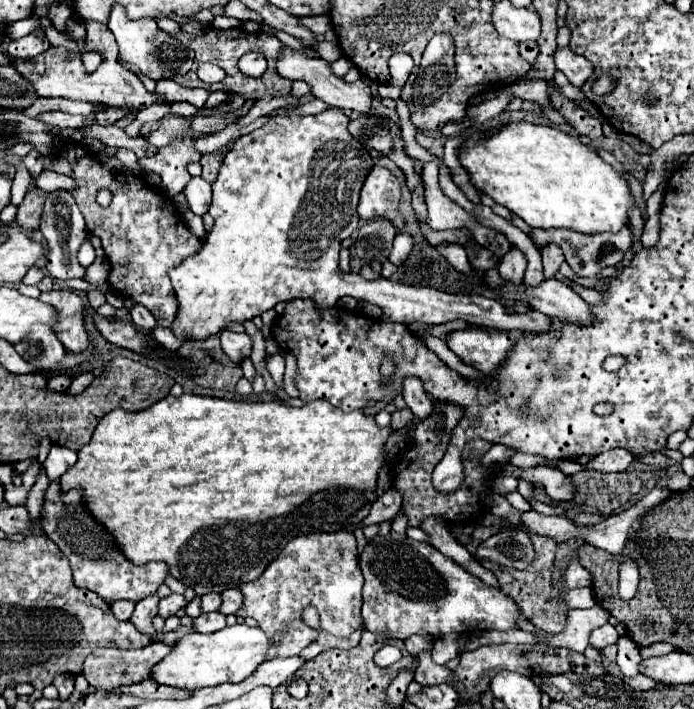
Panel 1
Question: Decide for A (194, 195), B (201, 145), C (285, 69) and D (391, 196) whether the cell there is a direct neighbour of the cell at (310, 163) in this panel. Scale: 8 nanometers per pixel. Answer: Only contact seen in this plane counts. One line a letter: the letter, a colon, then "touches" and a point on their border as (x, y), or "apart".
A: touches (211, 199)
B: touches (257, 128)
C: touches (336, 107)
D: touches (361, 189)

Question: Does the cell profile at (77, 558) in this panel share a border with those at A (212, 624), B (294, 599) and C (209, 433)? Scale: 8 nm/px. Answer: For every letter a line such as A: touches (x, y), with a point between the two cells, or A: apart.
A: apart
B: apart
C: touches (110, 529)

